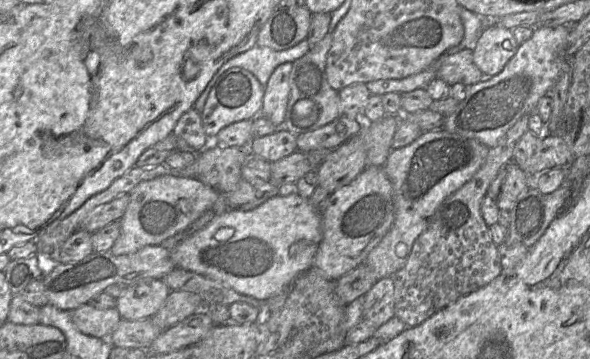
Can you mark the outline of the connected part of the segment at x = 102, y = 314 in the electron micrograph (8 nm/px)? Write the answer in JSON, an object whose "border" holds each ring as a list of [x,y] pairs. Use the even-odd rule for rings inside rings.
{"border":[[[89,303],[81,305],[74,310],[71,310],[70,315],[74,325],[81,333],[97,338],[108,338],[109,342],[111,334],[115,330],[119,322],[122,320],[116,308],[96,309]]]}

